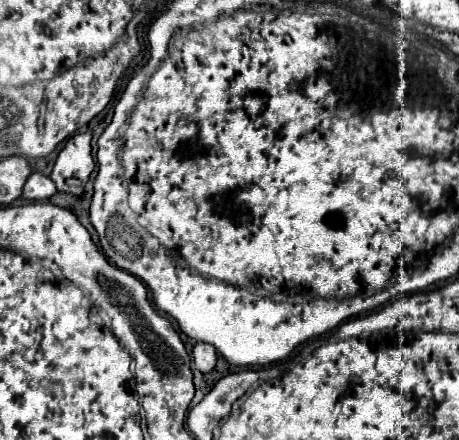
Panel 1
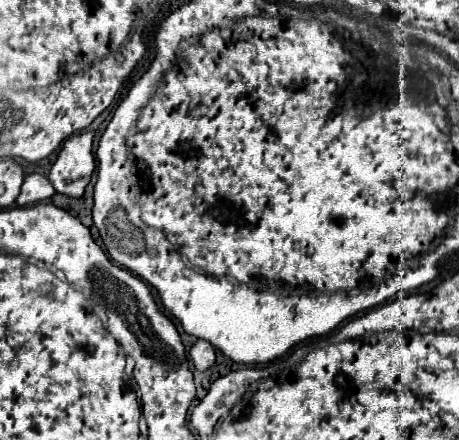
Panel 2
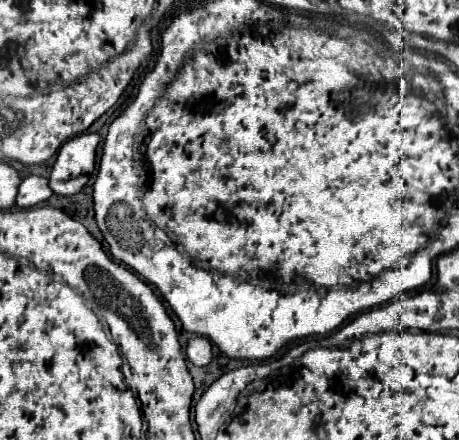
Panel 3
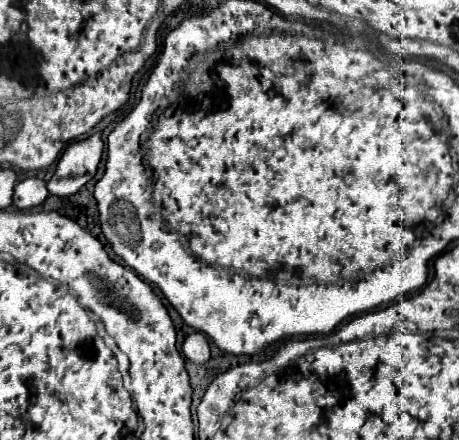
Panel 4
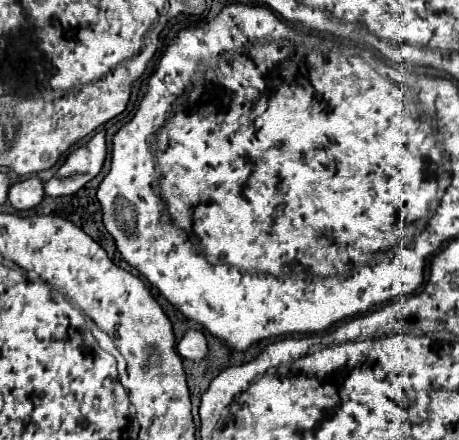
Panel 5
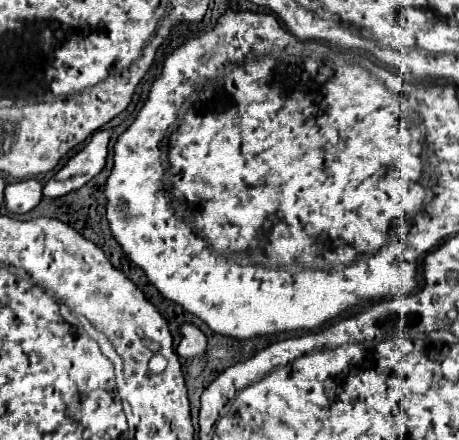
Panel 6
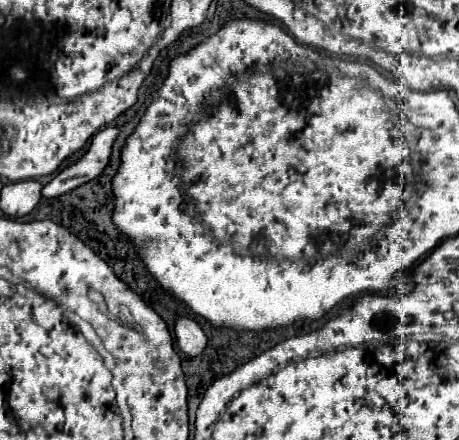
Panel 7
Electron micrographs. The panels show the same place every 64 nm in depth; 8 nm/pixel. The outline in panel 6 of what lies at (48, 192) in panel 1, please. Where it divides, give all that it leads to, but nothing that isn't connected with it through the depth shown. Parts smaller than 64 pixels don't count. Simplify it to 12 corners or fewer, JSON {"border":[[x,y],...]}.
{"border":[[20,180],[4,190],[4,204],[26,214],[42,200],[38,180]]}

